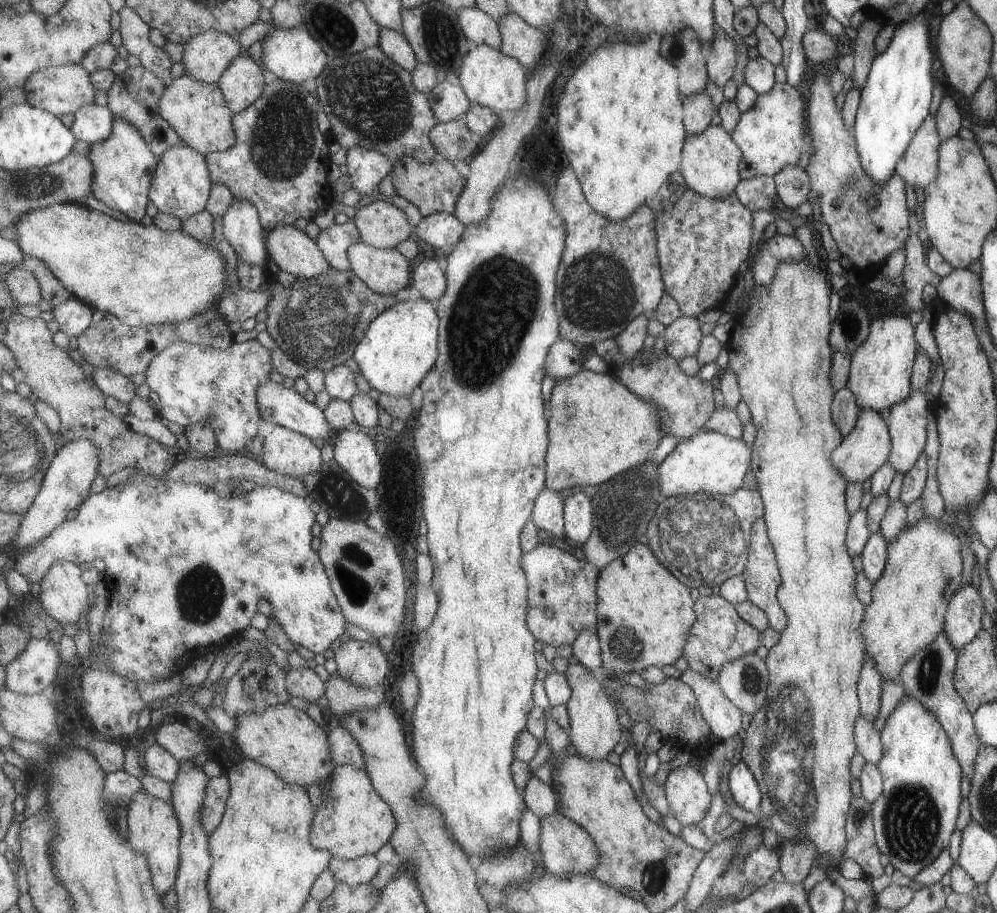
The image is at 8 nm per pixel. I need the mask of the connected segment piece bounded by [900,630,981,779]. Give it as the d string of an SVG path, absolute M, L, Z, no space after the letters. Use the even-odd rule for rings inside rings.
M941 630L929 644L910 656L901 670L900 679L904 686L904 694L918 700L942 725L958 763L962 764L963 774L969 779L974 774L974 760L978 756L981 741L974 729L973 714L966 708L965 701L954 687L955 666L957 650Z

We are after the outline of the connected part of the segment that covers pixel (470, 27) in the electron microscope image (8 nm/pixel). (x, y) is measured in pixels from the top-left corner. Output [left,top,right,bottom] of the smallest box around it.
[459,6,501,48]

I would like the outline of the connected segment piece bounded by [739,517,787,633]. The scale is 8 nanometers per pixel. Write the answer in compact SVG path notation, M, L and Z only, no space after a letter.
M762 517L754 520L754 523L750 526L750 543L745 570L741 571L739 575L745 581L746 599L765 613L768 620L768 627L780 633L786 627L787 622L786 612L783 612L777 599L777 590L782 579L774 557L774 547L770 543L769 534L766 532L766 523Z

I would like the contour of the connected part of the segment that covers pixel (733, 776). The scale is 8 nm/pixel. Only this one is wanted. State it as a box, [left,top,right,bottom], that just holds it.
[727,761,761,814]

